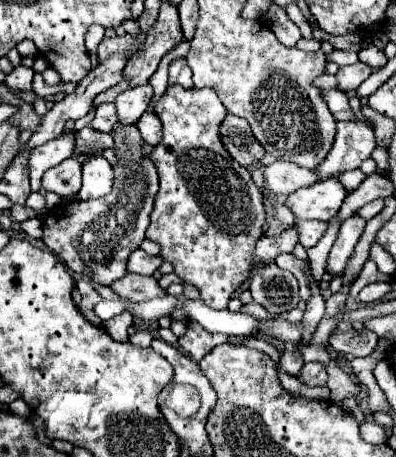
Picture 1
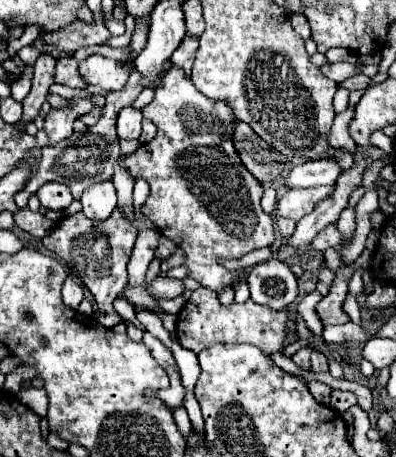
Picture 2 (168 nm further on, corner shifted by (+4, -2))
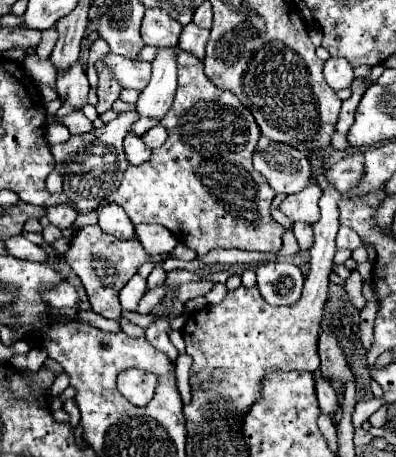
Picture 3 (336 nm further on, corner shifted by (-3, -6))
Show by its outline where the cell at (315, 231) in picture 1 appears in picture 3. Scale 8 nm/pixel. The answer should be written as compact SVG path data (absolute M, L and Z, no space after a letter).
M340 227L338 237L336 237L336 247L338 249L350 249L350 251L354 251L360 245L362 245L362 239L358 237L356 231L352 231L350 227Z

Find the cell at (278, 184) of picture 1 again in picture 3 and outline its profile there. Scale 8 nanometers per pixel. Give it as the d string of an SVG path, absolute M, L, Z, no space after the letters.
M360 151L344 157L342 161L334 163L330 169L326 169L328 181L340 193L356 187L356 183L360 181L360 175L364 175L364 153L360 153Z

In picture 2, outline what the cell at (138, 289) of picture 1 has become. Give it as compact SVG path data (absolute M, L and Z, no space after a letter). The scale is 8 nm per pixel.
M155 277L145 291L153 299L173 299L183 293L183 283L179 279L169 279L169 277Z

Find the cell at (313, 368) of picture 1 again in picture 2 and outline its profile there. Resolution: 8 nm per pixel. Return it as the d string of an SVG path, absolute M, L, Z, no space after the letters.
M313 351L311 353L311 371L313 373L327 373L329 367L327 367L327 357L319 351Z

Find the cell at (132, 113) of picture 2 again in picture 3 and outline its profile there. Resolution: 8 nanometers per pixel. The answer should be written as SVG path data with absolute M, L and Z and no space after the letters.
M126 135L126 139L124 139L124 153L126 153L128 165L140 165L140 163L146 163L150 159L152 151L142 143L140 137Z

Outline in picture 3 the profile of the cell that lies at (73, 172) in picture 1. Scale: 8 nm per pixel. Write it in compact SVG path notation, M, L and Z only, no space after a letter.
M58 205L58 207L48 207L48 215L52 225L56 225L58 229L66 229L66 227L72 227L74 219L78 217L76 211L68 205Z

